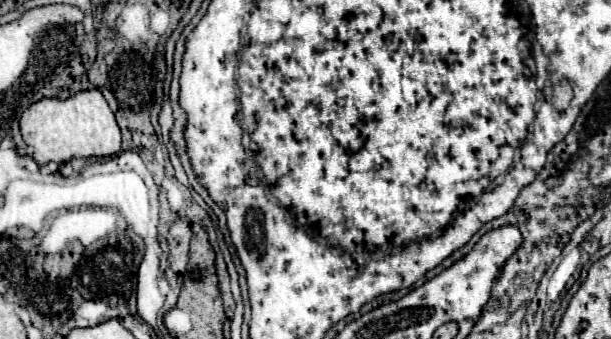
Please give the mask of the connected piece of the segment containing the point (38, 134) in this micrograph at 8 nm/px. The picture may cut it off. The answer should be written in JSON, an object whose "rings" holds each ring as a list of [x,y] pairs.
{"rings":[[[83,90],[77,92],[75,96],[67,98],[67,100],[59,100],[59,98],[43,98],[39,102],[35,102],[33,106],[29,106],[21,120],[21,136],[27,145],[28,156],[35,158],[35,162],[39,166],[49,164],[49,162],[69,162],[73,158],[91,158],[91,156],[113,156],[121,150],[121,130],[115,122],[115,116],[109,108],[109,104],[105,102],[103,94],[99,90]]]}

